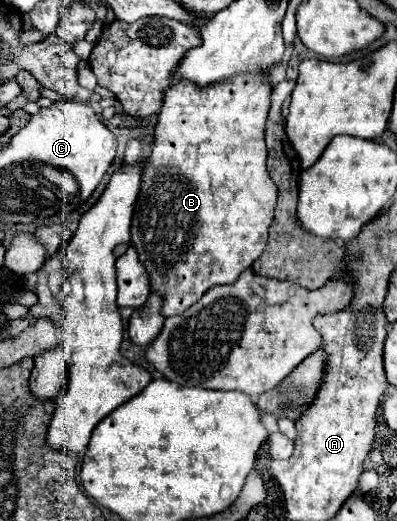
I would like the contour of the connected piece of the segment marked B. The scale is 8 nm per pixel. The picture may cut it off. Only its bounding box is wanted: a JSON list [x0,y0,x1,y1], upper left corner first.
[131,75,277,317]

